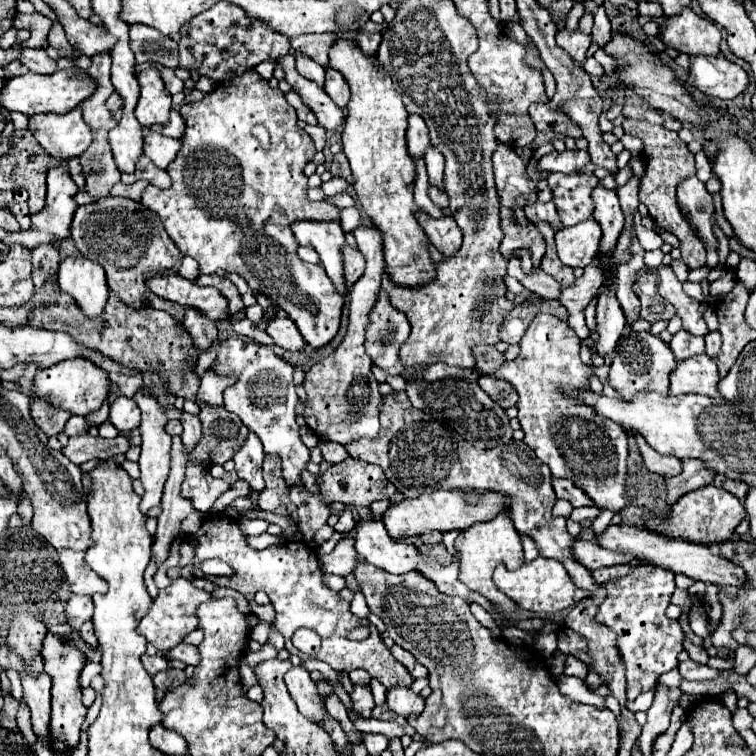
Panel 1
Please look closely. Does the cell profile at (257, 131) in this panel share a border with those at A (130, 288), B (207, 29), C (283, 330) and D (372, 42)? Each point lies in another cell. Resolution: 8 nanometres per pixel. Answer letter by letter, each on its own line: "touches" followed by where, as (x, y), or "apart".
A: touches (163, 226)
B: touches (235, 76)
C: touches (296, 326)
D: apart

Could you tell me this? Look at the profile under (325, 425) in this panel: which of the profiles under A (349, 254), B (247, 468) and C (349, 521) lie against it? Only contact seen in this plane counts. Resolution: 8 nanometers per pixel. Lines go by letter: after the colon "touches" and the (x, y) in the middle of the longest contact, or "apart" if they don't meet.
A: touches (364, 267)
B: apart
C: apart

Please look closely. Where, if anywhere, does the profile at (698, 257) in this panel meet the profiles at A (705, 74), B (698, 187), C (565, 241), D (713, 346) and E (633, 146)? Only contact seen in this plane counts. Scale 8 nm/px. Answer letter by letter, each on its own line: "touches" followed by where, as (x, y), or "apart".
A: apart
B: touches (688, 218)
C: apart
D: apart
E: touches (639, 138)

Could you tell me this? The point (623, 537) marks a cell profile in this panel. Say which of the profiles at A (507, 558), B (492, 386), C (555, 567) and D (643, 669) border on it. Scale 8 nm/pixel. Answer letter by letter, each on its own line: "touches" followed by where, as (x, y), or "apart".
A: apart
B: apart
C: apart
D: touches (659, 566)

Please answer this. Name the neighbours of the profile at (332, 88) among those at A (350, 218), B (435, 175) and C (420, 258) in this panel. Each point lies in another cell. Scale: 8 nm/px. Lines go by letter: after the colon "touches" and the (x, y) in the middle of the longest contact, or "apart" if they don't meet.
A: apart
B: apart
C: touches (345, 82)

